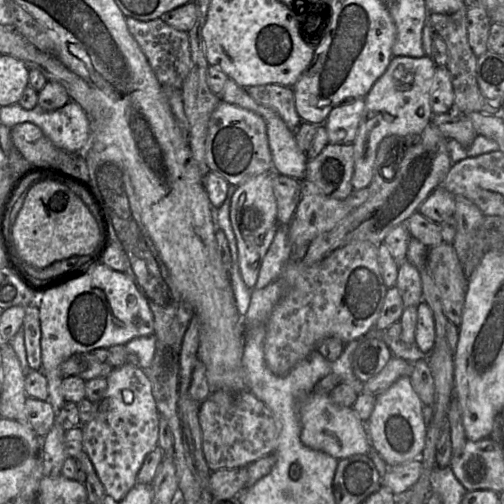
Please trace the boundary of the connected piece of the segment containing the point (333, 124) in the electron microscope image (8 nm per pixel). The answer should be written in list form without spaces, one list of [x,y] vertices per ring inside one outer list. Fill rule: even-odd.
[[[365,98],[346,101],[331,110],[324,124],[316,125],[326,128],[329,144],[353,143],[364,108]]]

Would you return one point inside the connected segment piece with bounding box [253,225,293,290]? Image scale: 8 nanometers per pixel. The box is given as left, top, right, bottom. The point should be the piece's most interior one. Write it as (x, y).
(279, 253)

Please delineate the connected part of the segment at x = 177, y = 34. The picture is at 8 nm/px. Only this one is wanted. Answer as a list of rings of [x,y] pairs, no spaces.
[[[127,17],[126,23],[130,34],[136,40],[142,52],[146,56],[161,85],[181,89],[191,66],[188,32],[178,30],[168,25],[162,18],[150,21],[140,21]]]

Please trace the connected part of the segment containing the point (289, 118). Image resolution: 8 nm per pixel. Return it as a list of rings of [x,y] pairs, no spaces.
[[[269,83],[251,86],[247,93],[257,103],[273,109],[292,131],[302,122],[295,107],[293,87]]]

